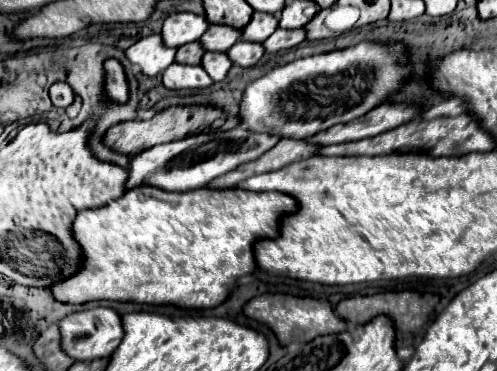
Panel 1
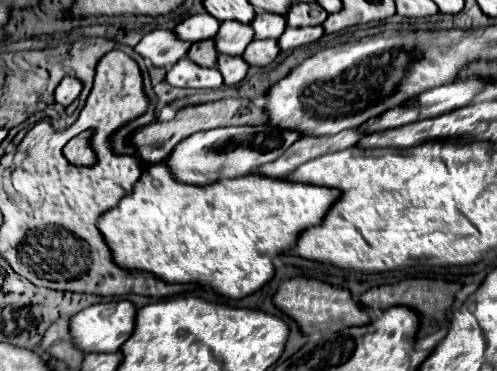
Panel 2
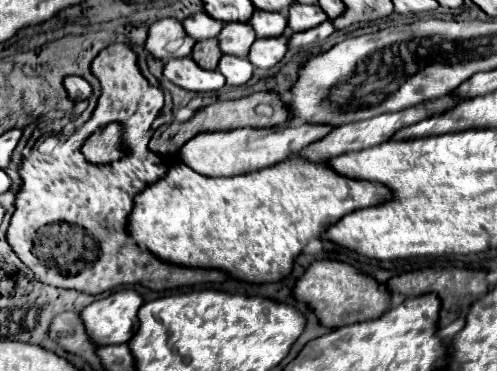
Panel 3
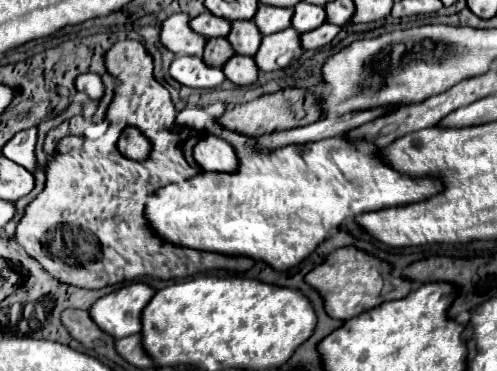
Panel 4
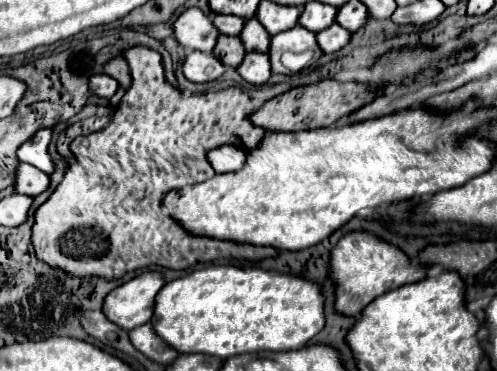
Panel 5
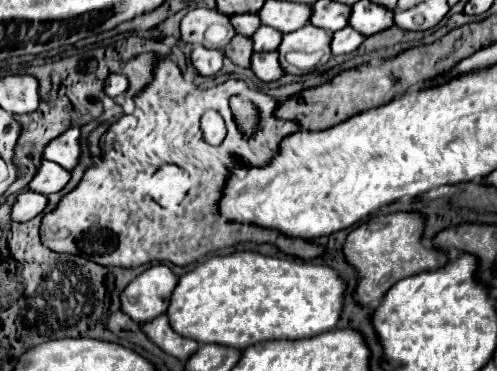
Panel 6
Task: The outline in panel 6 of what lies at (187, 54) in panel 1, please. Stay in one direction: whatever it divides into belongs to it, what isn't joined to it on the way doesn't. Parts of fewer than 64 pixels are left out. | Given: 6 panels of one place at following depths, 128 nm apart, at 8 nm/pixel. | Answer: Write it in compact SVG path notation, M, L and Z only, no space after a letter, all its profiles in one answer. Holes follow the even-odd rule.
M236 34L232 38L232 42L224 48L224 54L238 66L248 68L250 66L250 58L252 58L252 40L248 36L240 36Z

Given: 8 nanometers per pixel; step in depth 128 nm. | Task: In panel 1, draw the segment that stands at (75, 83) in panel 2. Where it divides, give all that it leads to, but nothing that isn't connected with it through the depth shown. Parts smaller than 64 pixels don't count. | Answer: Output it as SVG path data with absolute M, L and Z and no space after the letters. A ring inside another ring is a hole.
M56 82L50 88L50 100L56 108L68 108L74 102L74 92L64 82Z

